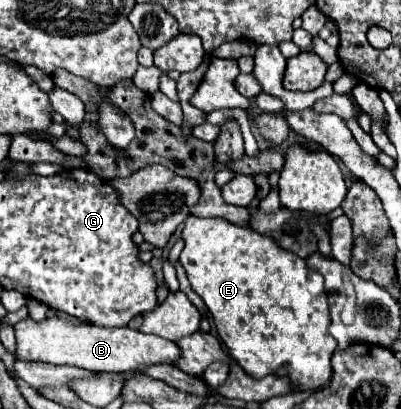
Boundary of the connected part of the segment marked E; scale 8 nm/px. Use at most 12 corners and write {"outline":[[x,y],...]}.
{"outline":[[187,217],[183,265],[253,377],[331,379],[323,277],[273,239]]}

